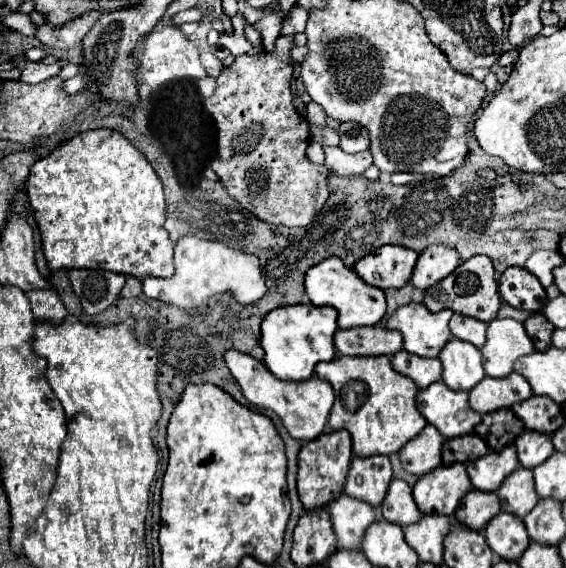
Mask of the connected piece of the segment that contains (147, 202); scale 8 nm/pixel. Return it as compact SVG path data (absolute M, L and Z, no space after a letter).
M107 128L89 130L57 146L47 158L33 164L25 190L41 232L43 254L47 256L47 266L51 270L111 270L139 280L145 276L169 278L173 274L173 245L176 242L169 240L165 226L167 200L163 198L161 180L145 156L119 132Z

